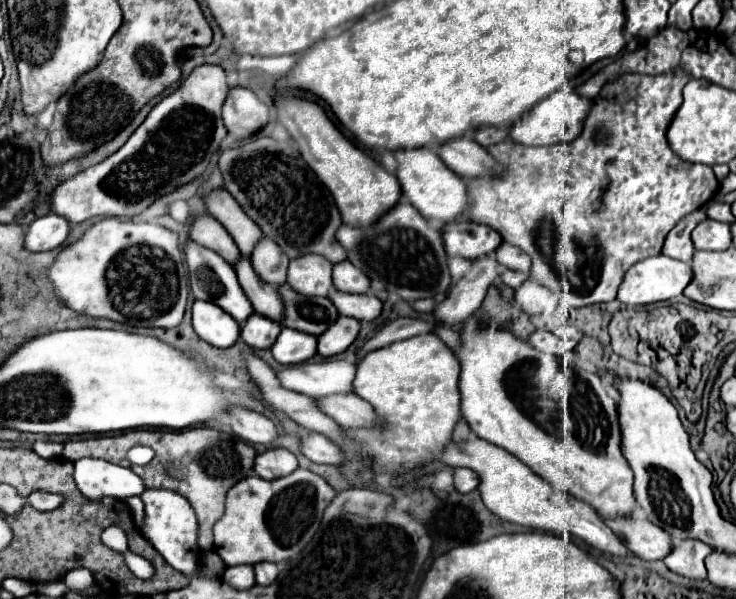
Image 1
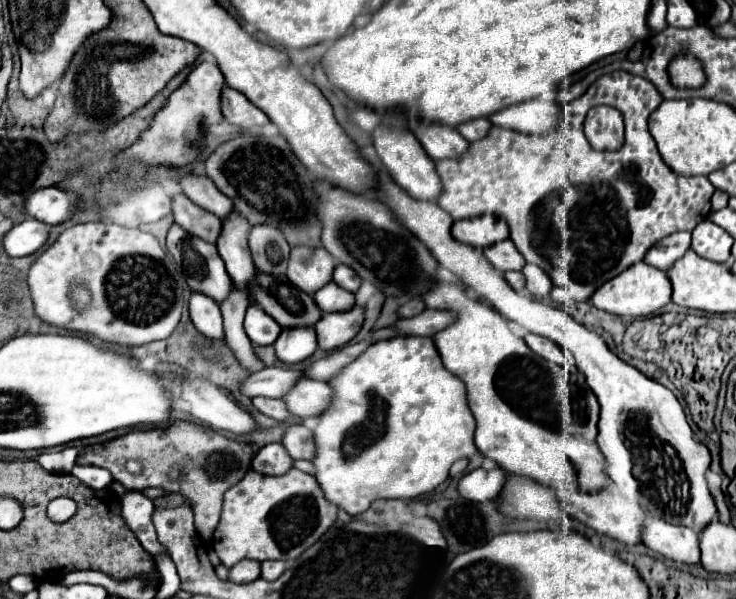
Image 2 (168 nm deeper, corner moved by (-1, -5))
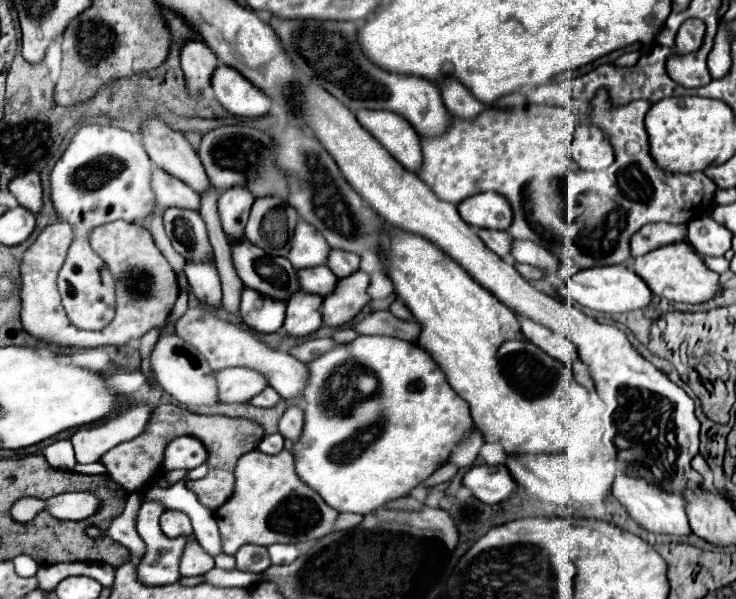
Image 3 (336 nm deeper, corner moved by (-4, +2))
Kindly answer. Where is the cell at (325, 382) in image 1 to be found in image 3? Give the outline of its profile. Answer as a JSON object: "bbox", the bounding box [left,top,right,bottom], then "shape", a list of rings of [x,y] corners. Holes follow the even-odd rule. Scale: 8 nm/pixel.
{"bbox":[216,368,268,404],"shape":[[[224,368],[216,372],[218,382],[218,402],[222,404],[242,404],[252,396],[262,392],[268,384],[266,378],[250,368]]]}

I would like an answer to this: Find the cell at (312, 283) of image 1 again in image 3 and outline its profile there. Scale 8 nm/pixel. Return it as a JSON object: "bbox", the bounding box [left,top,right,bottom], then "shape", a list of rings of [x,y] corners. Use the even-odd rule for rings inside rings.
{"bbox":[288,220,330,270],"shape":[[[304,220],[298,222],[288,254],[288,260],[294,264],[294,268],[300,270],[326,264],[328,252],[330,246],[326,244],[326,240],[322,240],[322,234],[312,224],[306,224]]]}

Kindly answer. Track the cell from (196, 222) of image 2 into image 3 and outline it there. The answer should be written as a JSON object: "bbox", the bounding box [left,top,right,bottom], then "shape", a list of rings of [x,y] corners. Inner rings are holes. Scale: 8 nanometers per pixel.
{"bbox":[150,168,200,210],"shape":[[[154,168],[150,188],[152,188],[152,192],[156,196],[156,204],[160,208],[178,206],[178,208],[194,208],[194,210],[198,210],[200,196],[188,184],[184,184],[182,180],[170,176],[162,168]]]}

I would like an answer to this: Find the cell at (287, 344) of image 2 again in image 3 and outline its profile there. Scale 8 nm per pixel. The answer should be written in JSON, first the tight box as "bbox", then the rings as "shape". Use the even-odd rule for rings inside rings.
{"bbox":[284,292,322,336],"shape":[[[294,292],[288,300],[288,310],[286,310],[286,320],[284,320],[284,330],[290,336],[308,336],[316,332],[322,324],[322,296],[314,296],[308,292]]]}

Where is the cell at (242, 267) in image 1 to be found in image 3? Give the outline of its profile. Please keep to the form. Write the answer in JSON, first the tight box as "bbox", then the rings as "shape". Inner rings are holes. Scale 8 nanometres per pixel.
{"bbox":[218,186,254,240],"shape":[[[232,186],[226,192],[222,192],[218,200],[220,220],[222,220],[224,232],[232,240],[238,240],[244,236],[244,224],[248,220],[252,204],[254,204],[254,196],[246,186]]]}

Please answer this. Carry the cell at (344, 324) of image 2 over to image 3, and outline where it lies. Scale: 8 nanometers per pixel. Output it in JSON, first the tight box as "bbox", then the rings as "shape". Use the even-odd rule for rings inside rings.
{"bbox":[322,270,370,326],"shape":[[[362,270],[350,274],[348,278],[340,278],[336,282],[336,288],[332,294],[324,298],[322,304],[322,316],[328,326],[342,326],[350,322],[362,306],[370,302],[370,296],[366,292],[370,284],[370,276]]]}

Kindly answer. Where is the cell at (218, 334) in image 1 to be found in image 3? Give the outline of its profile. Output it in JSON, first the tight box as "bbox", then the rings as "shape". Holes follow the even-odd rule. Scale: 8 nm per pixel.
{"bbox":[184,260,222,306],"shape":[[[212,260],[206,262],[186,262],[184,264],[186,278],[190,282],[192,292],[196,298],[204,304],[218,306],[222,302],[222,290],[220,290],[220,276]]]}

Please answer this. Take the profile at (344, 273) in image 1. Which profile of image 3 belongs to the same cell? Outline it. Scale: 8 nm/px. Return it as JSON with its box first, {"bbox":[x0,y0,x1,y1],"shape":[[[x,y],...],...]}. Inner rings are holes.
{"bbox":[328,248,360,278],"shape":[[[332,248],[328,254],[328,268],[338,276],[338,278],[346,278],[352,272],[358,270],[360,264],[360,256],[352,254],[352,252],[342,252],[338,248]]]}

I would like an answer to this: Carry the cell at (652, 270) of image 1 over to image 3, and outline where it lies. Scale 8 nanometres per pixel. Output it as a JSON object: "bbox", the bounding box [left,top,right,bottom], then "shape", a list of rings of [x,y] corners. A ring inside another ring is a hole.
{"bbox":[558,264,652,314],"shape":[[[616,264],[616,266],[602,266],[602,268],[586,268],[576,272],[568,282],[558,286],[558,292],[580,306],[586,306],[596,312],[606,312],[606,314],[622,314],[638,308],[646,308],[652,300],[652,292],[646,286],[646,282],[630,272],[626,264]]]}

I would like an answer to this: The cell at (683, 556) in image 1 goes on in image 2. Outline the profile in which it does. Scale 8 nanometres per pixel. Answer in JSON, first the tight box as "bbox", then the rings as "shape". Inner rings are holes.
{"bbox":[643,519,701,565],"shape":[[[649,519],[647,531],[643,531],[643,543],[655,553],[685,565],[697,565],[701,561],[699,535],[687,531],[687,527],[675,527],[663,519]]]}

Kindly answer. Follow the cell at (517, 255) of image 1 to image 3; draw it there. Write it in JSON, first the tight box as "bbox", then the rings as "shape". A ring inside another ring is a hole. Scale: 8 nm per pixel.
{"bbox":[474,228,514,262],"shape":[[[474,228],[474,230],[478,230],[478,236],[480,236],[480,240],[494,252],[494,254],[498,254],[502,260],[506,260],[506,262],[514,262],[512,260],[512,256],[510,256],[510,244],[512,244],[512,236],[508,234],[508,232],[490,232],[490,230],[486,230],[486,228]]]}

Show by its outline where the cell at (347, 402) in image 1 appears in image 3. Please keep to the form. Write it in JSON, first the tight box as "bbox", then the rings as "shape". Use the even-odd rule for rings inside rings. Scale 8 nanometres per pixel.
{"bbox":[176,306,306,398],"shape":[[[188,306],[184,316],[178,318],[178,322],[176,322],[176,334],[182,340],[194,344],[194,348],[198,348],[198,352],[202,352],[202,356],[206,356],[212,370],[222,370],[222,368],[230,368],[230,366],[252,368],[252,370],[260,372],[282,398],[296,398],[298,394],[302,394],[302,388],[306,384],[306,364],[302,364],[300,360],[294,360],[294,356],[290,356],[286,352],[266,346],[264,342],[260,342],[254,336],[254,332],[218,318],[210,308]]]}

